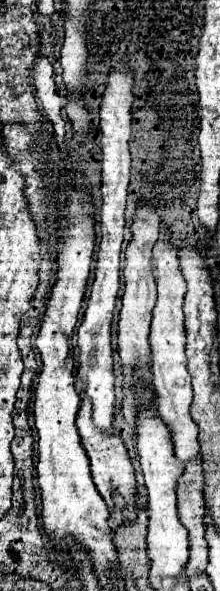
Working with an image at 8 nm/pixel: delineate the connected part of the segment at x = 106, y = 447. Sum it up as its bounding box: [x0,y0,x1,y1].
[76,397,136,521]

